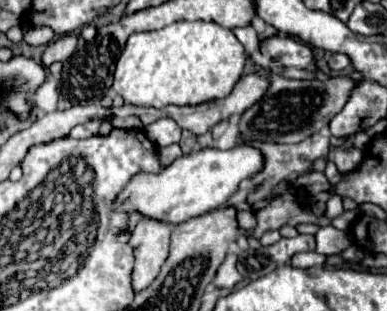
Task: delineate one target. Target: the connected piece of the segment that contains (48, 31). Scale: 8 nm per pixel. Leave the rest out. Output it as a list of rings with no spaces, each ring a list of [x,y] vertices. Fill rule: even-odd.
[[[27,21],[21,23],[21,29],[23,29],[23,39],[29,43],[29,45],[47,45],[55,33],[51,27],[35,27]]]

